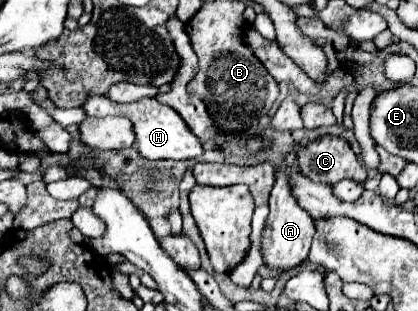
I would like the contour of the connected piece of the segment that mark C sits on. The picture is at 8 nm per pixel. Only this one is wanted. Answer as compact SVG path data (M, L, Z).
M322 136L304 148L296 148L300 172L320 184L336 184L352 178L358 184L366 180L366 166L352 152L350 144L338 136Z

